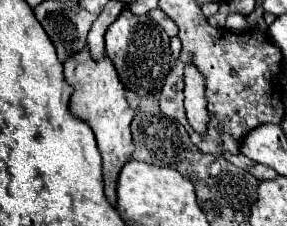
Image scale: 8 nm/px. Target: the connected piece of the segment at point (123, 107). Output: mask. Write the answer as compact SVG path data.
M83 47L75 57L69 57L65 63L65 79L69 85L73 85L73 95L69 101L69 111L87 121L97 137L97 149L101 153L103 161L103 185L105 185L105 195L115 205L117 193L115 193L115 183L121 167L131 159L131 153L135 149L133 139L131 139L131 121L133 121L133 109L129 107L125 99L125 87L119 81L119 75L115 71L113 61L105 55L101 61L93 61L89 47Z

